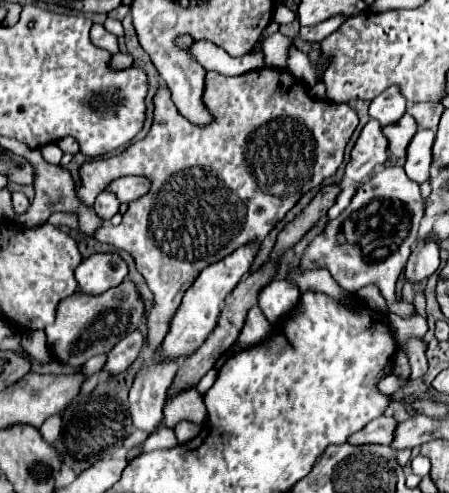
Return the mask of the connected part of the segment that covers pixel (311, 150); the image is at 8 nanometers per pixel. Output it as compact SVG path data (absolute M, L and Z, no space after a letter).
M260 68L242 76L222 76L218 72L208 72L204 100L206 108L214 114L214 122L208 128L198 128L176 110L174 102L170 100L170 90L162 86L154 98L154 124L148 136L140 142L132 142L130 148L118 156L96 158L80 168L82 186L77 194L87 206L92 206L96 197L116 178L146 176L152 180L148 196L140 198L138 202L130 202L122 226L106 224L96 232L96 240L108 242L118 250L126 250L134 256L136 268L146 278L148 288L154 294L154 306L146 316L146 338L150 354L130 388L132 422L136 428L152 432L152 436L142 444L144 452L174 448L178 444L172 430L158 428L162 422L162 408L166 404L166 390L170 388L179 368L178 360L162 360L158 352L184 292L194 284L194 278L198 278L206 266L220 262L248 242L264 240L276 222L280 222L306 192L320 188L326 178L334 176L344 160L346 144L358 126L358 114L346 102L338 104L310 98L310 90L302 86L302 82L298 82L290 70Z

